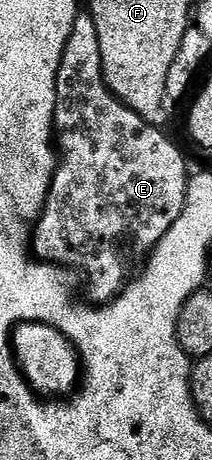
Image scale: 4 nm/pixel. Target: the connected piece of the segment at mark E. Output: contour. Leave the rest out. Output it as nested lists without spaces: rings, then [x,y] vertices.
[[[76,31],[72,33],[70,40],[67,41],[67,50],[63,53],[63,66],[59,68],[62,104],[60,104],[57,110],[57,129],[60,133],[61,160],[58,162],[55,178],[51,181],[51,194],[47,197],[47,206],[43,209],[43,215],[37,223],[37,234],[33,239],[34,246],[42,258],[48,259],[53,263],[64,263],[69,267],[78,267],[82,270],[85,274],[86,288],[87,285],[91,288],[92,299],[90,298],[90,300],[95,303],[106,303],[123,292],[124,284],[129,277],[129,274],[127,274],[127,244],[131,241],[132,247],[137,252],[144,252],[143,254],[146,254],[154,249],[157,243],[161,243],[161,239],[165,239],[169,227],[173,227],[173,223],[177,223],[181,211],[185,211],[187,206],[187,189],[193,184],[189,173],[187,177],[187,157],[183,154],[182,147],[165,130],[158,129],[155,126],[158,124],[152,123],[146,117],[142,117],[137,110],[119,100],[111,92],[103,71],[104,52],[105,45],[101,40],[100,34],[98,37],[95,33]]]

